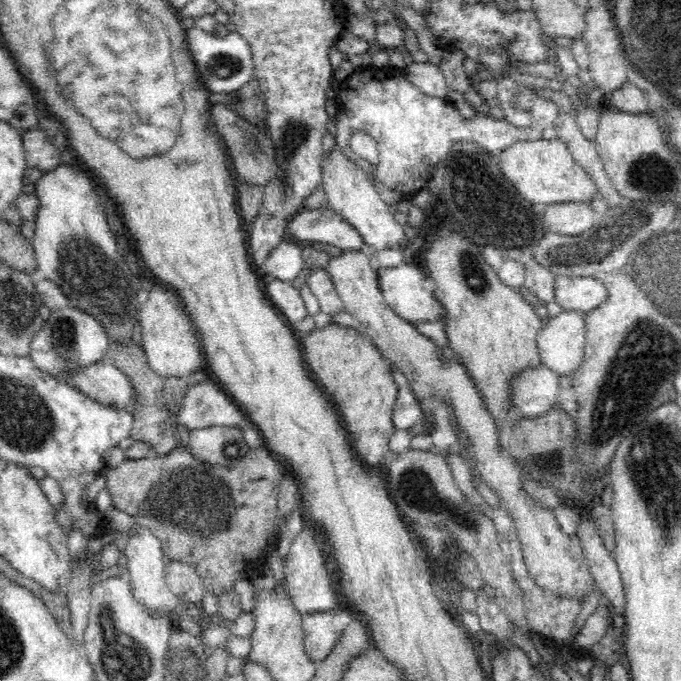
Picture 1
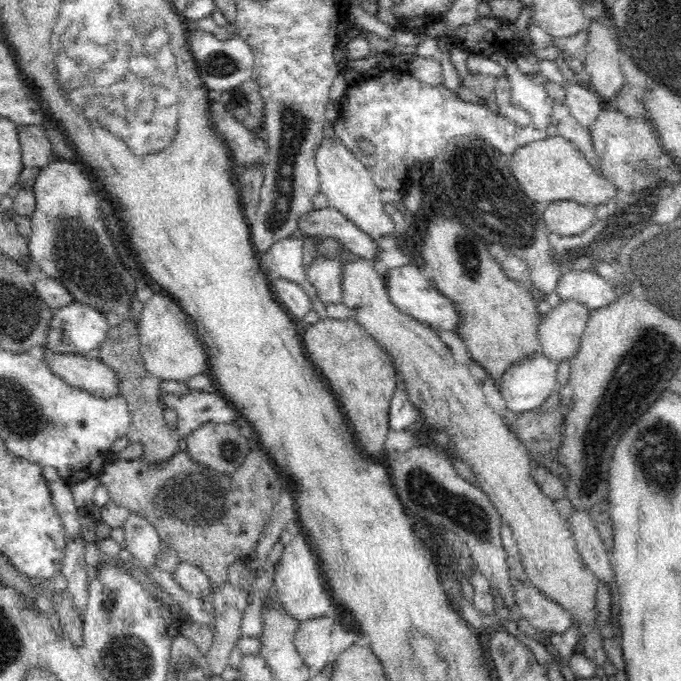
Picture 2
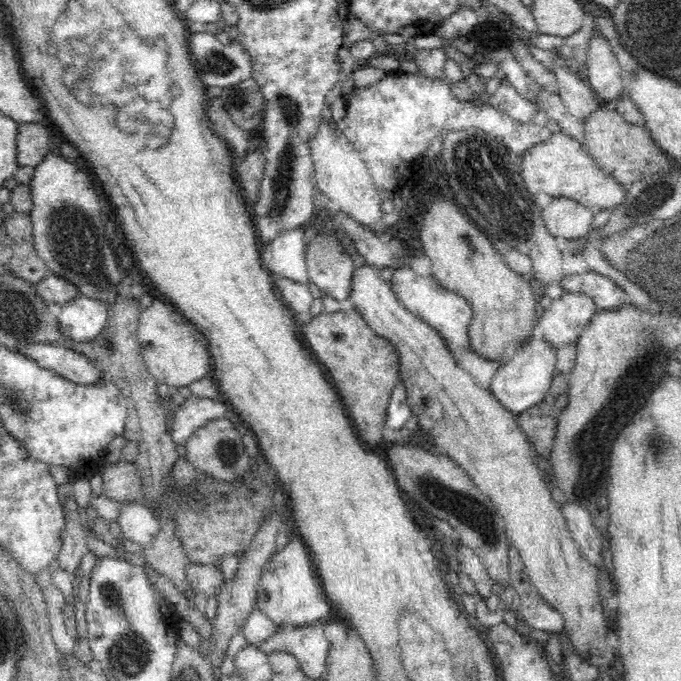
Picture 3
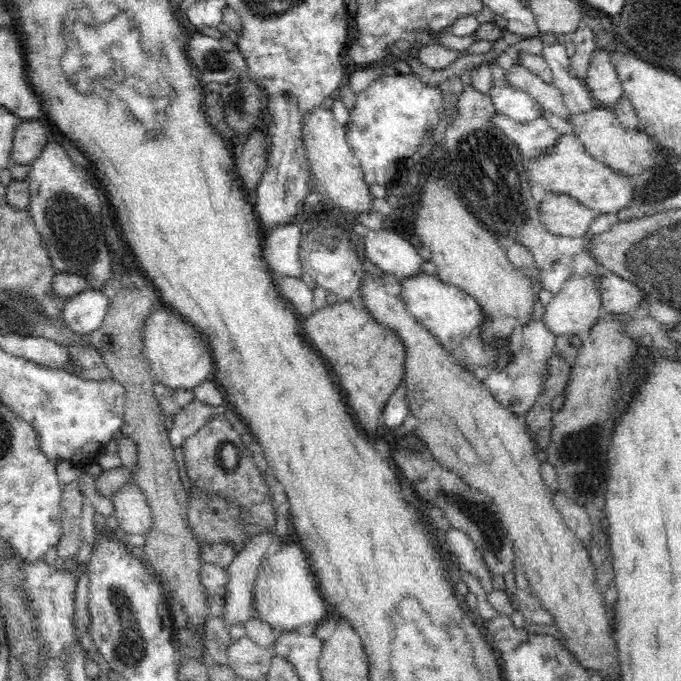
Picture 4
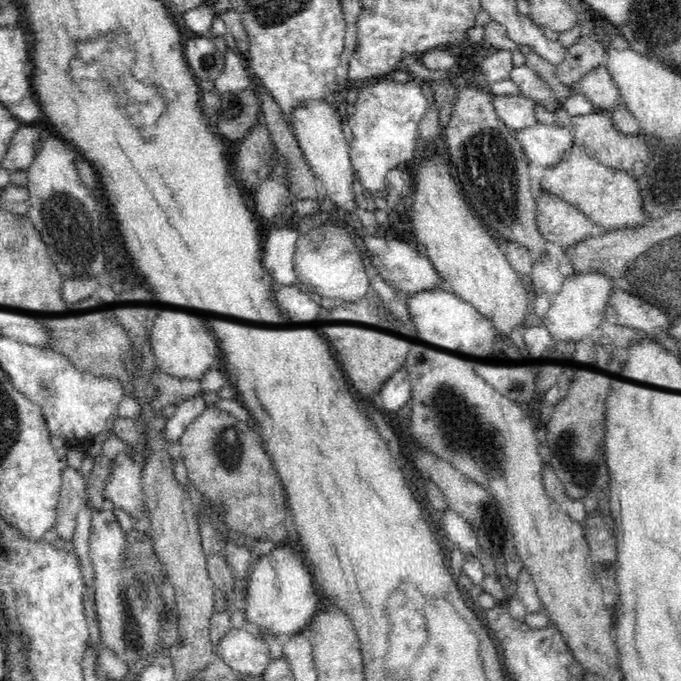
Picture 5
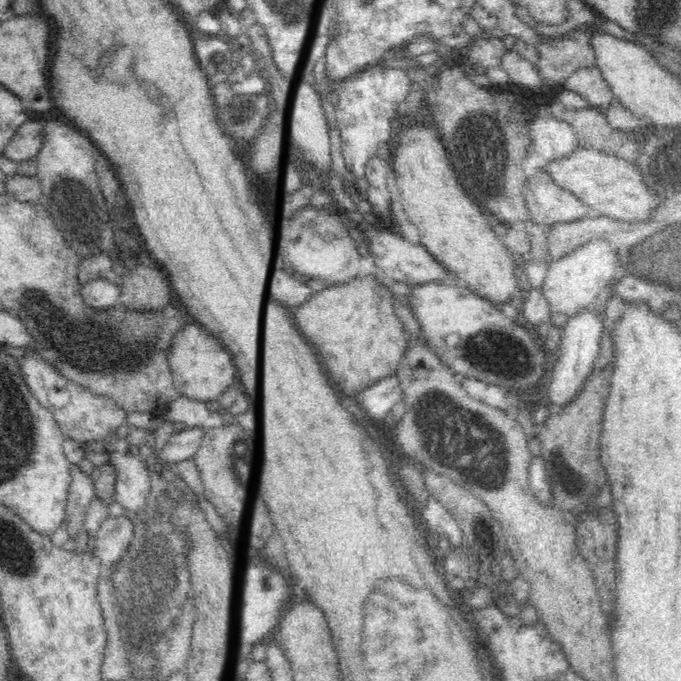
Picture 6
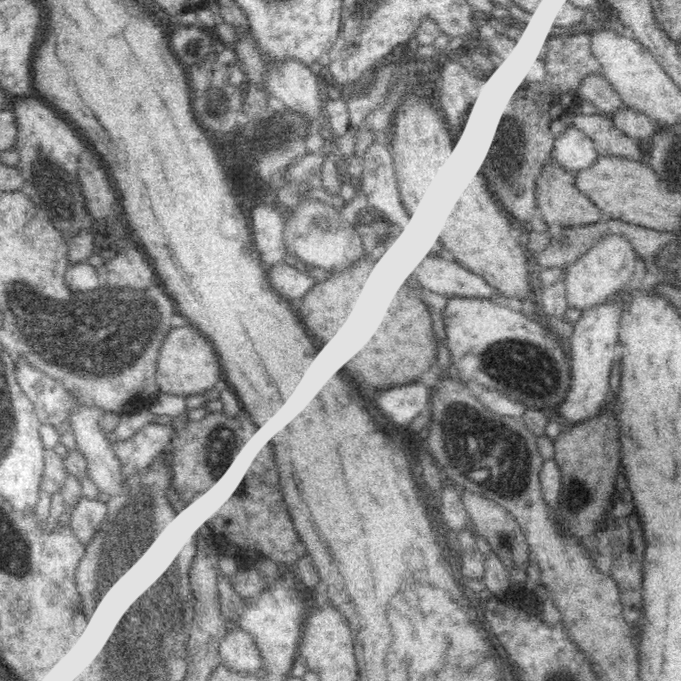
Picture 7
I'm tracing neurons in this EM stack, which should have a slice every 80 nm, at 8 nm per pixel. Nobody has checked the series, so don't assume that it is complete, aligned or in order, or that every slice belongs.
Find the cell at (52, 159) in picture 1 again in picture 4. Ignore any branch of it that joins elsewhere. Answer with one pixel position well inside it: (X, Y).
(31, 136)

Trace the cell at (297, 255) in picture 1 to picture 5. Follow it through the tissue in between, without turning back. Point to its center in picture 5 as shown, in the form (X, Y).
(279, 255)

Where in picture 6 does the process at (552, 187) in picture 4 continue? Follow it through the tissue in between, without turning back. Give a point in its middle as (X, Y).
(609, 186)

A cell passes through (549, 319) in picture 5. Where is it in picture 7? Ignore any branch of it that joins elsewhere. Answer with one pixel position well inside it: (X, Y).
(607, 266)

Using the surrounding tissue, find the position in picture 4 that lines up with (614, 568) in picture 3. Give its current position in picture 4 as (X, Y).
(614, 568)

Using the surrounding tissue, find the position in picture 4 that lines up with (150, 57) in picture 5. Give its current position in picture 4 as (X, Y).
(150, 53)

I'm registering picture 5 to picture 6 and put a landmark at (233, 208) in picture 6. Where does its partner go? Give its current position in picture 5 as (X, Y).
(221, 214)

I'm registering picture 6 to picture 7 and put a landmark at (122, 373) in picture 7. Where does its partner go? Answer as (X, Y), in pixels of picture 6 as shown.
(144, 381)

